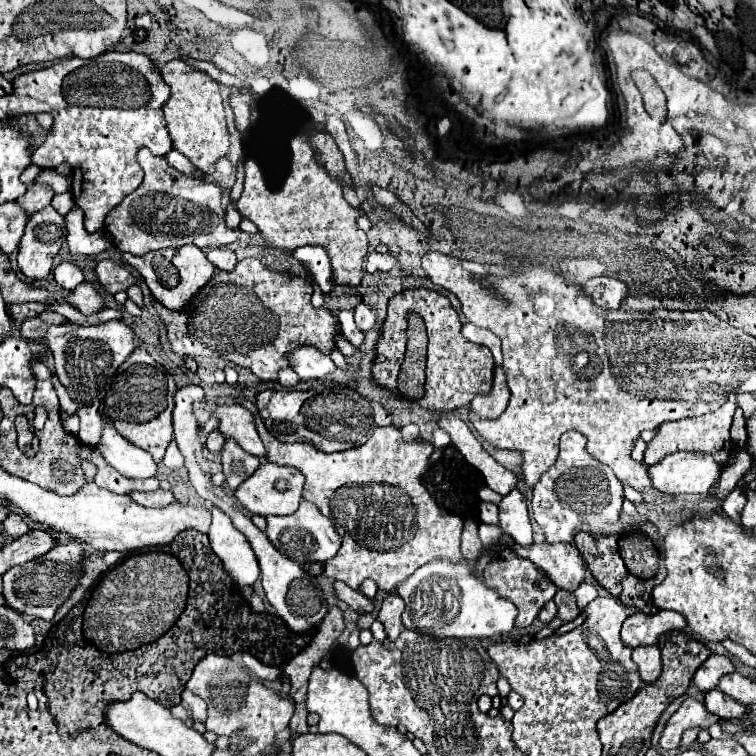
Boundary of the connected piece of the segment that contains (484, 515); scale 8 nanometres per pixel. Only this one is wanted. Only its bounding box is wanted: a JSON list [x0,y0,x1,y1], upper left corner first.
[478,502,498,524]

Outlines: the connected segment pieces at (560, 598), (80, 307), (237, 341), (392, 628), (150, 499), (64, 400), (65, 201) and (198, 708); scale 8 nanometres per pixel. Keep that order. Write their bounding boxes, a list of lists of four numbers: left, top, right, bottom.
[[554,590,580,622],[62,282,106,316],[154,258,340,382],[378,594,404,638],[128,490,174,508],[54,378,76,414],[52,194,74,216],[182,692,206,722]]

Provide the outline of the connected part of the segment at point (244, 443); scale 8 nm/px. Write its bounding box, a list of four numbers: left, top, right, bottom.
[204,404,266,458]

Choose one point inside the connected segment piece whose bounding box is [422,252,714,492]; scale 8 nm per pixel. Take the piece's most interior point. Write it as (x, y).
(556, 342)

